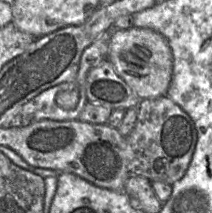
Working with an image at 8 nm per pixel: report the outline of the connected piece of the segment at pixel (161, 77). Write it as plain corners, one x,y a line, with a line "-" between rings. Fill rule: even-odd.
135,26
129,29
114,29
108,59
140,100
167,94
172,79
173,54
166,38
160,33

